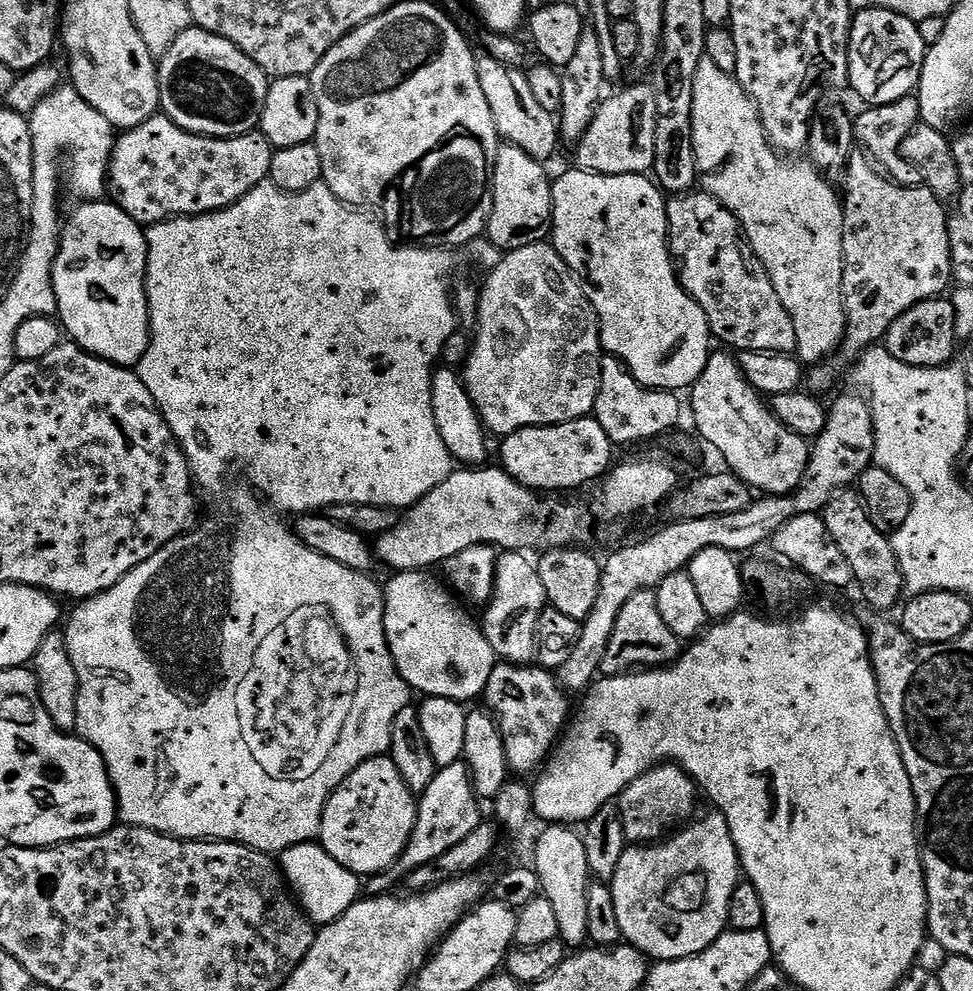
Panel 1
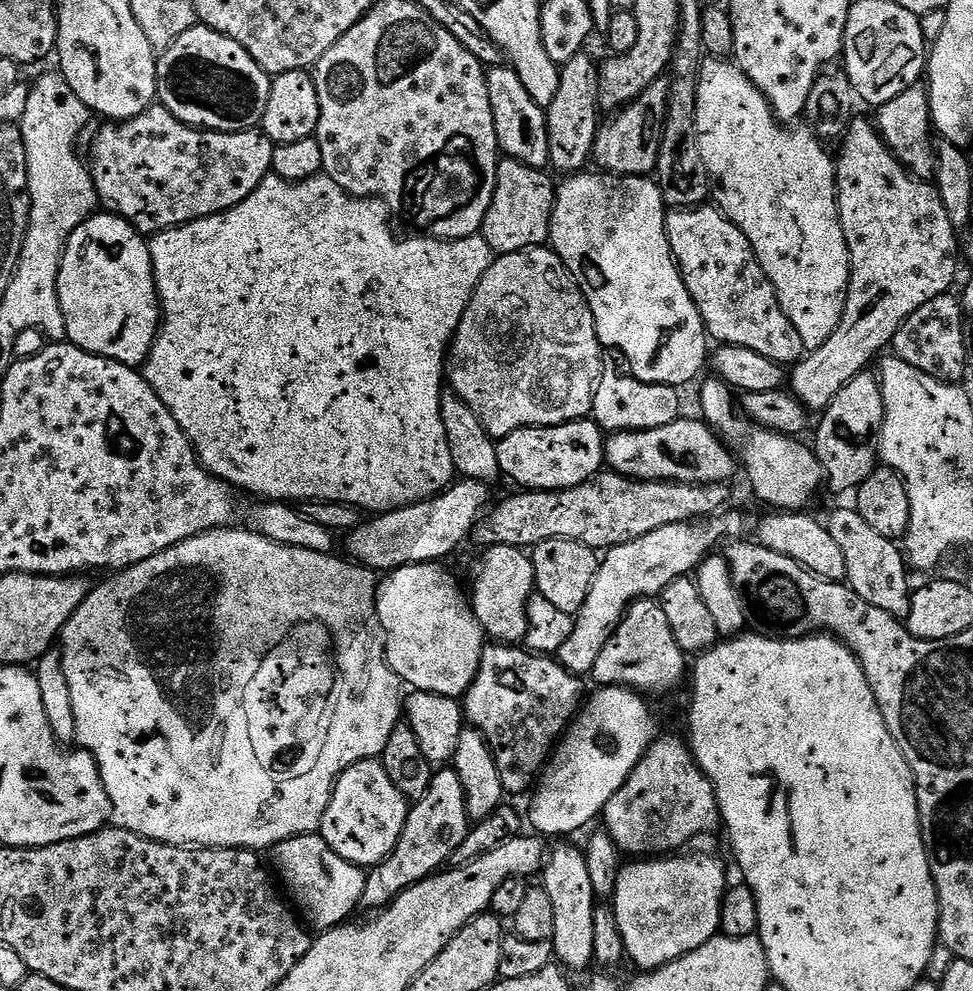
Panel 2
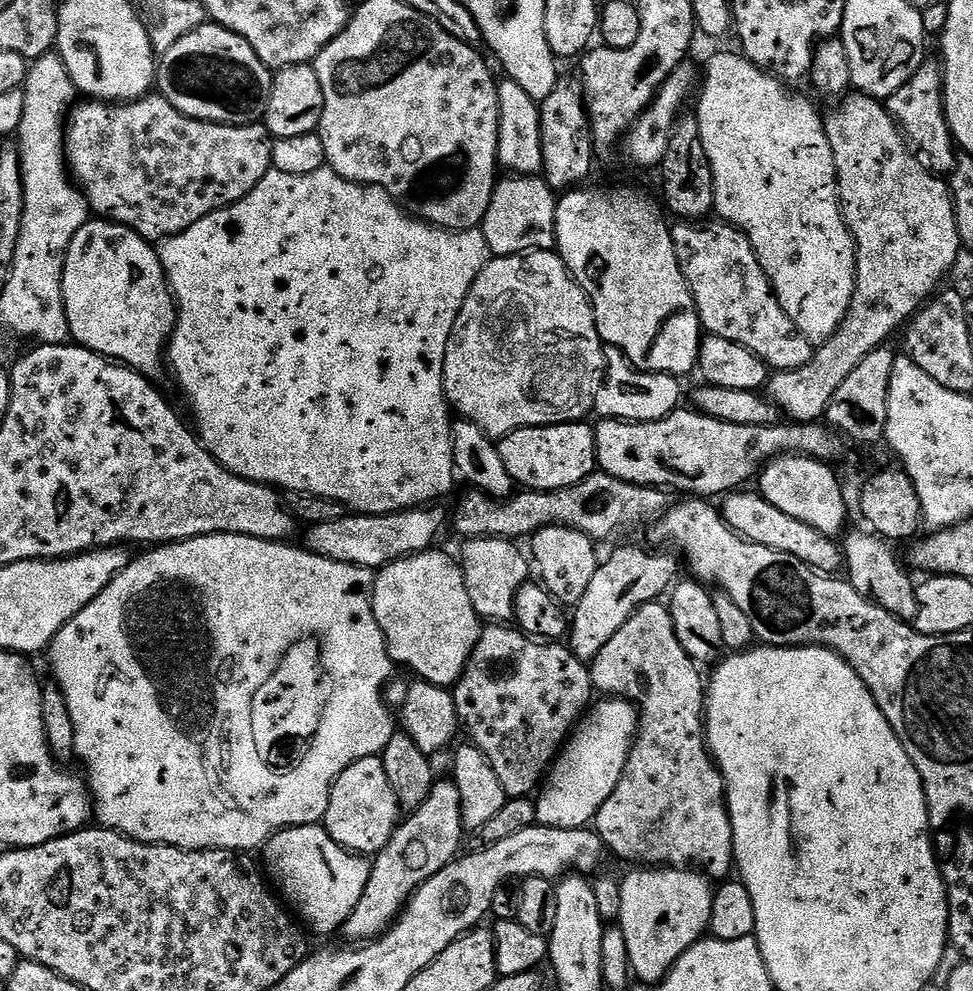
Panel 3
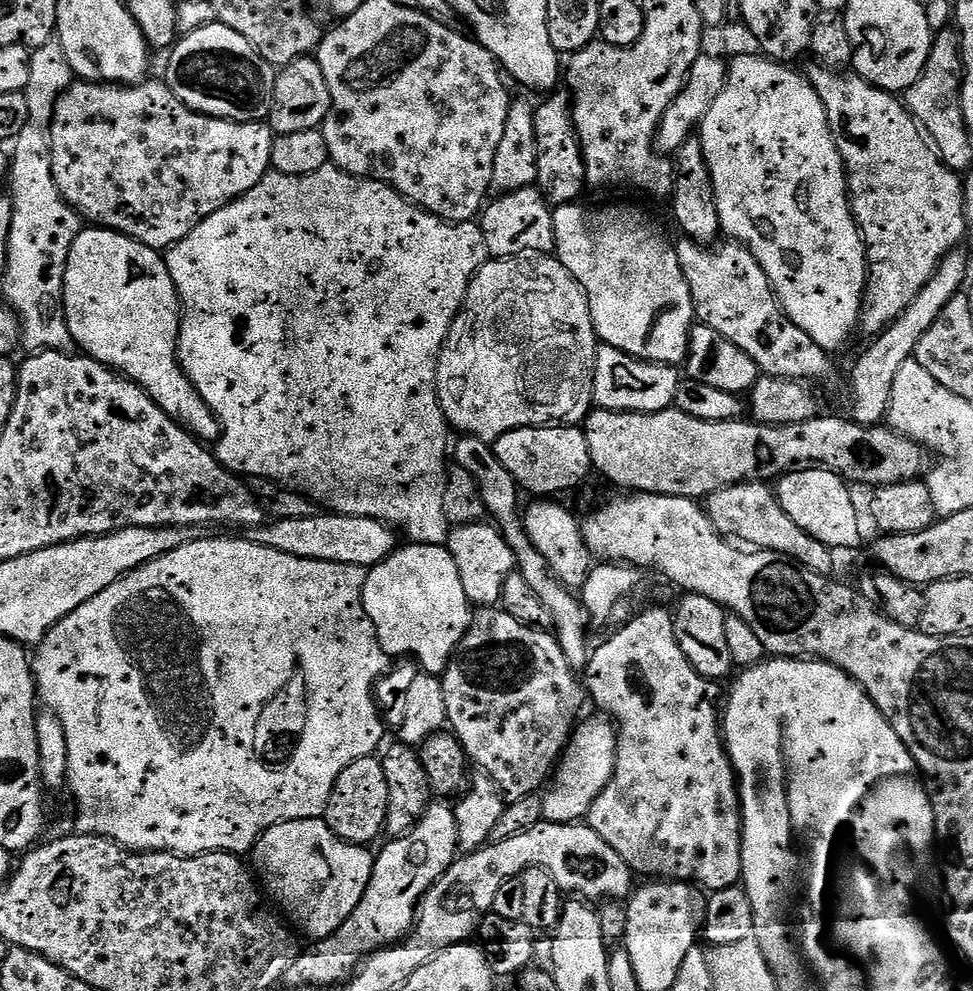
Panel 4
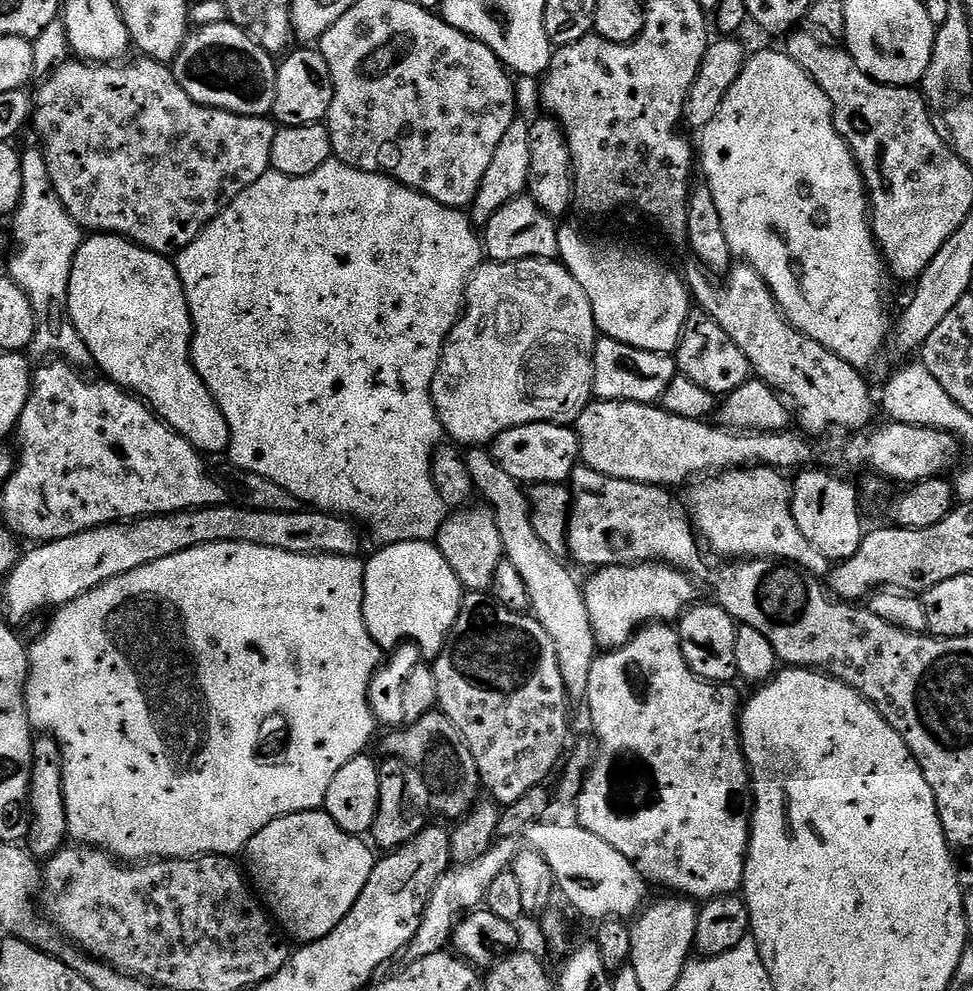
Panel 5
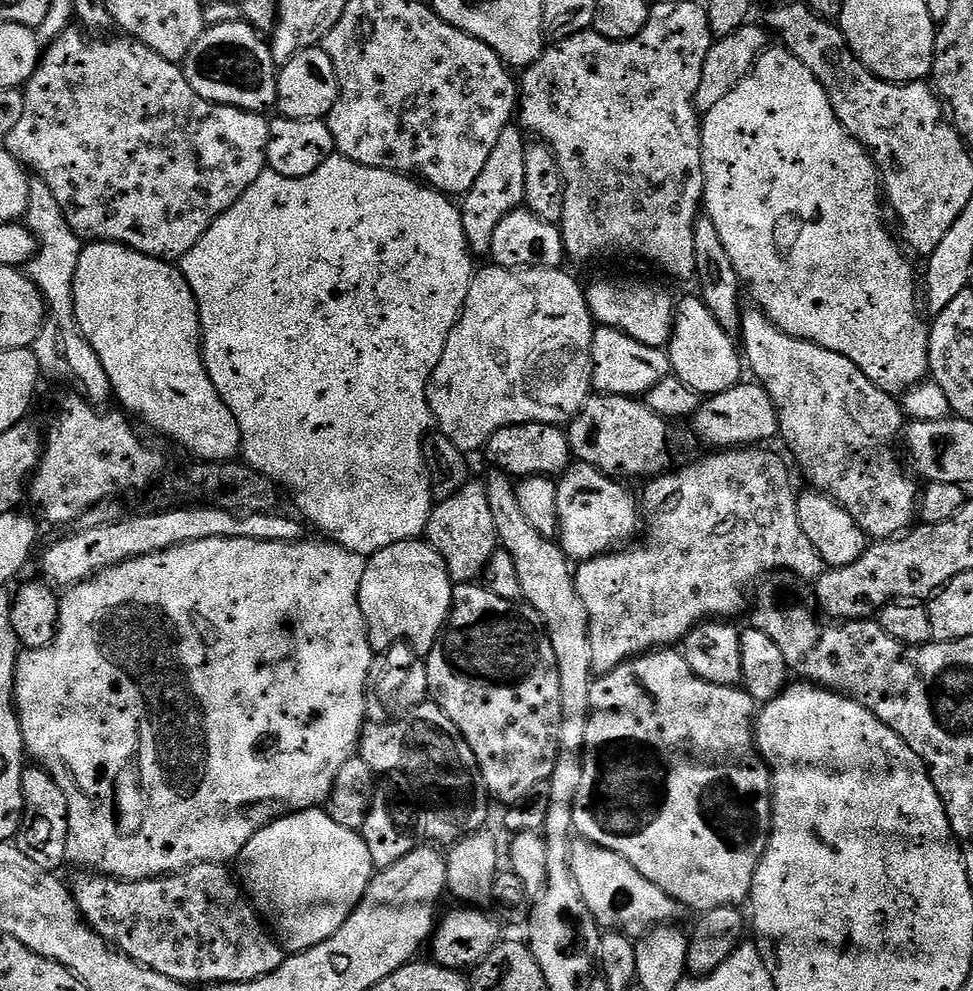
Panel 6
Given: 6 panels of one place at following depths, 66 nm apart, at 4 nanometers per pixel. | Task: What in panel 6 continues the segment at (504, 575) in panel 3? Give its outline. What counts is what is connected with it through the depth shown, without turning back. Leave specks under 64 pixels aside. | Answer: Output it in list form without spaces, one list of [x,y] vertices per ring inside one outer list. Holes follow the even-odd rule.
[[[483,483],[464,484],[458,494],[439,501],[432,510],[426,540],[444,559],[448,574],[456,584],[479,581],[488,568],[490,558],[498,551],[494,513],[490,510],[490,498]]]

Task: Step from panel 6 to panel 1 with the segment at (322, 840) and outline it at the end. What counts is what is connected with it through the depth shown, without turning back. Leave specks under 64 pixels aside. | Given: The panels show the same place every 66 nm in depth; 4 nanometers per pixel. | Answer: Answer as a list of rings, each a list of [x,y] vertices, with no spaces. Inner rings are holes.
[[[319,842],[288,848],[279,853],[278,864],[289,889],[294,893],[295,899],[304,909],[304,915],[312,921],[313,925],[323,926],[334,923],[338,918],[342,918],[342,914],[346,914],[346,910],[350,910],[352,904],[361,899],[361,877],[355,876],[340,862],[330,858],[330,854],[326,854],[326,850]]]

